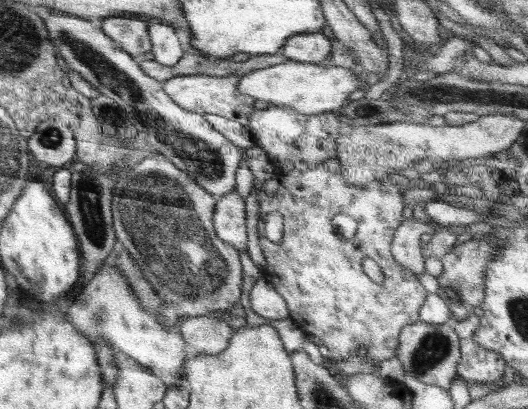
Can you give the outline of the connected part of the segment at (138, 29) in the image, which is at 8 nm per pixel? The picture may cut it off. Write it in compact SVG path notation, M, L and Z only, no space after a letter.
M140 16L104 17L101 29L135 58L152 48L147 21Z

